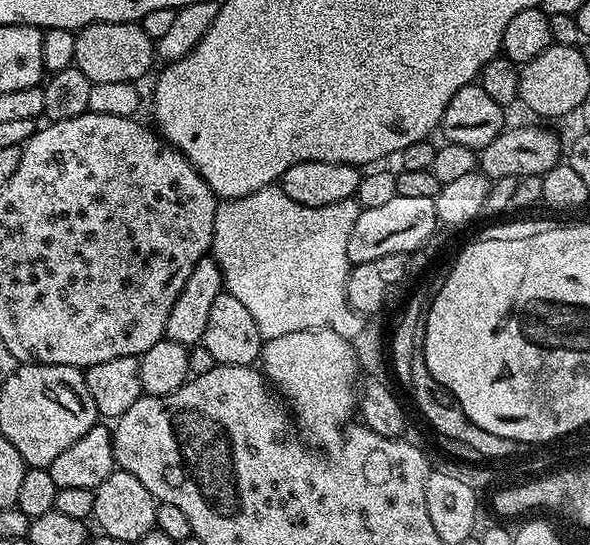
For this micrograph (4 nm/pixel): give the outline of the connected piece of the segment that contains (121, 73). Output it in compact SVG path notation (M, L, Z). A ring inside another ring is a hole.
M94 21L75 33L74 68L85 75L92 85L103 83L139 83L157 61L157 45L145 35L142 24L134 21L109 23Z

